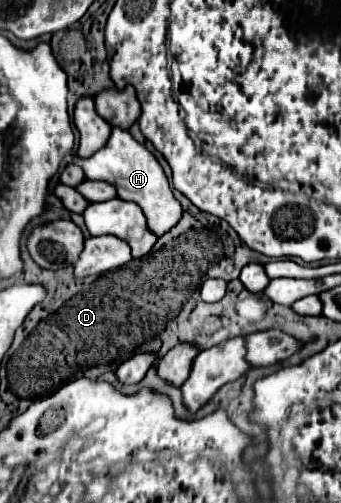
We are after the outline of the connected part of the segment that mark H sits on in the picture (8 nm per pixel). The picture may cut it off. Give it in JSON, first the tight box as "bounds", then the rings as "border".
{"bounds":[73,128,183,236],"border":[[[113,128],[111,138],[105,148],[101,148],[97,154],[93,154],[91,158],[85,158],[85,160],[75,156],[73,162],[85,170],[85,176],[89,180],[111,182],[117,188],[117,196],[121,200],[131,200],[131,202],[139,204],[143,214],[147,216],[151,232],[155,232],[157,236],[163,236],[167,230],[171,230],[179,222],[183,210],[181,210],[179,200],[173,196],[173,192],[169,188],[169,182],[167,182],[167,176],[165,176],[161,164],[127,130]]]}

